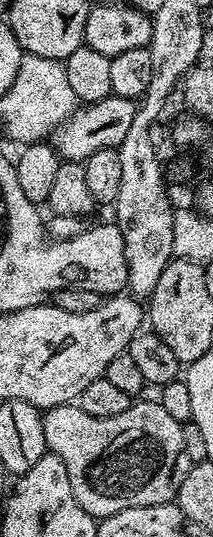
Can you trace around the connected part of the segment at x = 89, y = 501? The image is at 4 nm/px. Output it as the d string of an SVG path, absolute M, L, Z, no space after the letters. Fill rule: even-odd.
M153 399L152 401L141 400L131 402L128 410L124 410L124 414L116 414L113 418L92 418L92 414L84 414L84 410L80 410L77 403L74 402L45 409L42 417L42 425L44 426L44 438L46 439L47 449L53 455L60 457L64 462L64 470L68 470L68 482L72 486L72 494L76 498L76 502L80 502L80 506L89 516L101 518L116 514L120 510L132 510L132 506L156 506L157 504L171 503L175 499L176 477L179 475L178 463L183 463L184 460L184 434L182 433L182 424L178 423L176 418L172 418L159 402L155 402Z

